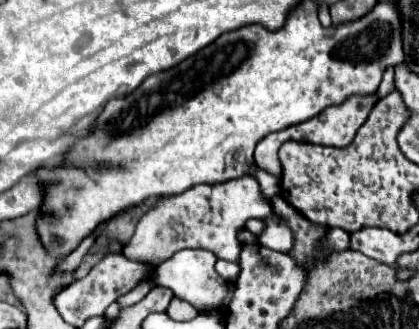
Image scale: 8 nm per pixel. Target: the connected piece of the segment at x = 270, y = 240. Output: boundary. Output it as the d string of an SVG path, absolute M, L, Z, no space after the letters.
M272 212L268 218L264 218L264 230L258 234L258 242L264 248L276 250L276 252L290 252L294 246L292 230Z

